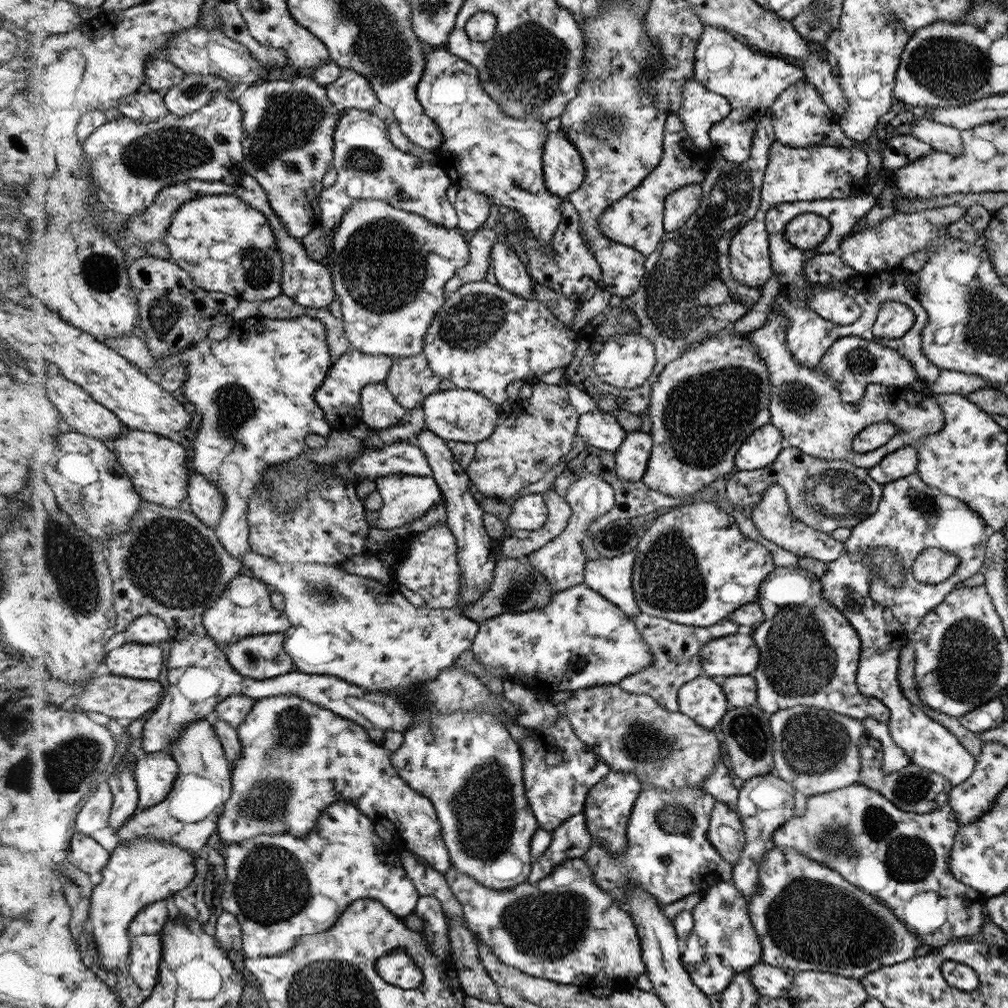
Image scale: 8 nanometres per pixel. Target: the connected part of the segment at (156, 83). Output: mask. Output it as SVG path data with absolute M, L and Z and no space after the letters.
M153 59L149 62L147 75L151 90L166 96L171 88L185 81L187 72L166 59Z

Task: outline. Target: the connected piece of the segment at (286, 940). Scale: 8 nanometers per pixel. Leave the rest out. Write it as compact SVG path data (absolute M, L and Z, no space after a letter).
M338 801L326 809L319 818L317 828L304 838L284 832L227 845L228 879L223 907L235 914L242 923L246 957L259 959L280 956L296 946L300 937L328 930L354 901L377 900L394 914L412 914L421 894L402 867L400 854L388 854L390 839L376 836L372 821L354 804Z

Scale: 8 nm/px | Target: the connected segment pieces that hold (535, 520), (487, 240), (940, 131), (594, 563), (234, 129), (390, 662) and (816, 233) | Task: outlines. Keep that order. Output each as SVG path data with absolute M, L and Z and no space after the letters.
M535 492L535 493L528 493L522 494L518 497L512 504L512 512L507 518L508 527L510 530L540 530L547 519L547 504L544 498L543 493Z
M480 228L469 244L470 259L466 266L460 268L453 278L446 284L446 294L452 296L460 286L470 282L485 281L488 267L491 263L491 251L496 243L496 233L492 229Z
M923 112L916 113L916 123L910 125L906 133L925 142L933 150L947 152L953 156L960 156L963 151L961 131L953 126L946 126L925 118Z
M630 552L614 558L588 560L584 584L636 618L640 613L633 591L633 566L636 554Z
M222 93L216 98L210 101L208 106L201 108L194 114L189 116L180 116L171 112L168 116L165 116L158 122L152 124L142 124L129 116L122 115L118 119L110 121L108 124L101 126L96 132L90 135L84 141L83 149L85 152L85 158L87 158L87 164L91 166L91 175L93 176L93 182L95 182L95 194L102 203L106 204L107 208L116 212L126 214L126 216L138 216L144 214L160 196L161 192L169 186L180 184L181 182L193 181L193 180L208 180L210 182L222 181L230 183L231 185L236 184L239 180L242 180L243 173L245 172L245 108L241 105L239 98L235 98L232 93Z
M251 550L245 558L247 572L282 592L284 612L289 617L284 646L292 656L293 664L304 674L329 674L361 686L370 692L397 692L411 698L411 692L423 680L433 680L441 670L449 668L465 650L473 645L480 623L466 618L458 608L418 608L399 590L395 582L386 584L377 579L350 574L340 566L298 562L280 564L277 560Z
M807 212L787 222L783 237L787 244L794 245L804 254L804 251L820 246L830 231L831 224L827 218Z

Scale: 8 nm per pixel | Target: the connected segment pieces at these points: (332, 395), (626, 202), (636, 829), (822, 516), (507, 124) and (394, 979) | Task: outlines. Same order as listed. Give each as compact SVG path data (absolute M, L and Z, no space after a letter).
M354 348L348 349L336 362L325 378L324 384L317 390L318 406L325 411L325 419L333 426L334 431L348 433L364 421L361 409L361 392L372 384L382 384L389 376L394 358L386 355L371 355Z
M678 112L670 113L665 120L663 153L658 166L644 178L641 185L613 202L612 206L597 218L598 228L610 240L620 242L630 249L642 252L646 257L657 253L661 238L667 233L663 227L665 200L673 191L689 184L701 184L709 174L710 151L696 146Z
M643 786L633 807L632 816L629 817L627 829L627 849L620 857L610 857L602 854L600 846L595 840L591 841L591 847L583 856L586 866L593 870L594 882L611 894L617 901L625 902L625 896L634 888L648 891L663 908L666 905L695 892L705 892L718 883L733 883L734 867L722 858L720 851L709 841L709 826L712 824L713 810L718 801L712 795L707 794L702 787L685 786L666 790L659 786Z
M785 446L772 465L762 469L732 473L726 482L726 504L732 508L754 506L761 501L761 494L773 484L785 487L789 506L794 516L814 527L814 530L832 535L838 529L851 529L877 512L880 488L868 476L868 468L858 468L847 460L822 460L805 451Z
M445 46L432 48L426 55L425 72L422 86L418 87L417 98L422 98L422 106L426 106L426 114L430 114L435 125L443 136L442 144L437 152L437 162L450 177L450 182L459 190L483 192L493 204L518 210L527 218L527 226L537 238L542 254L554 258L553 236L562 220L561 204L566 197L552 194L545 185L543 170L543 148L551 127L537 121L532 115L516 118L507 115L498 101L490 96L482 86L480 74L473 63L457 58Z
M405 950L377 958L376 969L386 982L402 987L404 990L418 988L424 981L424 971Z

